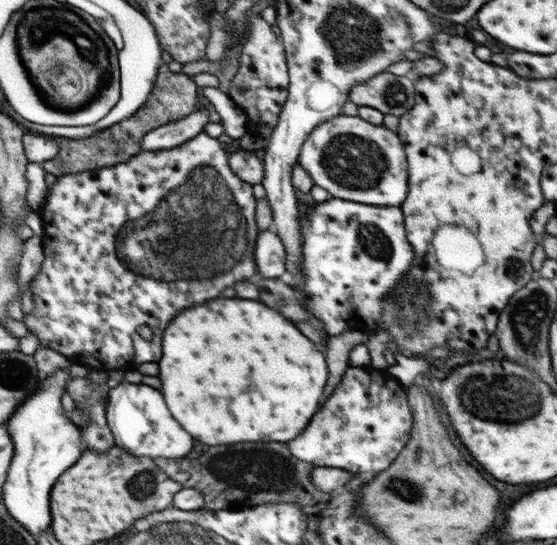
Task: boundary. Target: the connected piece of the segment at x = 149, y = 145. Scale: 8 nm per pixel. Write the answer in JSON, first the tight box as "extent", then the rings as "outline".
{"extent":[140,107,209,151],"outline":[[[203,107],[189,113],[183,120],[166,123],[147,133],[140,143],[141,151],[162,151],[181,146],[195,135],[204,132],[208,125],[209,110]]]}

